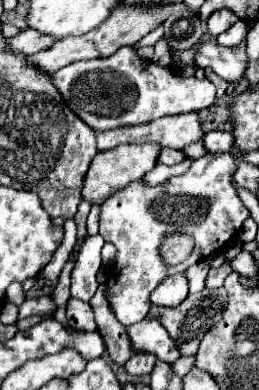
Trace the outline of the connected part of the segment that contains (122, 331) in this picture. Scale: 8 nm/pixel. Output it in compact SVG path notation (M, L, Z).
M100 285L96 295L90 299L90 305L92 305L94 317L96 317L96 329L100 331L100 335L106 341L110 359L118 367L122 367L130 359L132 347L130 347L130 341L126 335L126 327L122 323L118 323L118 319L114 317L108 303L100 303L100 299L106 299L104 291L106 291L106 285Z

